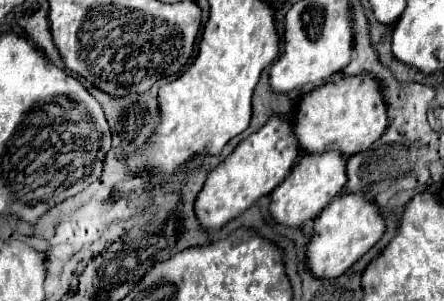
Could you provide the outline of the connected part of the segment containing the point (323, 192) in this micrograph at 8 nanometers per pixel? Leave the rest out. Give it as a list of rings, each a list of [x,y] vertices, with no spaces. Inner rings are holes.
[[[327,151],[321,155],[307,153],[303,155],[289,177],[275,187],[271,193],[271,215],[277,223],[289,225],[289,227],[301,227],[303,223],[315,219],[327,203],[331,203],[347,185],[347,169],[345,169],[345,157],[339,151]]]

